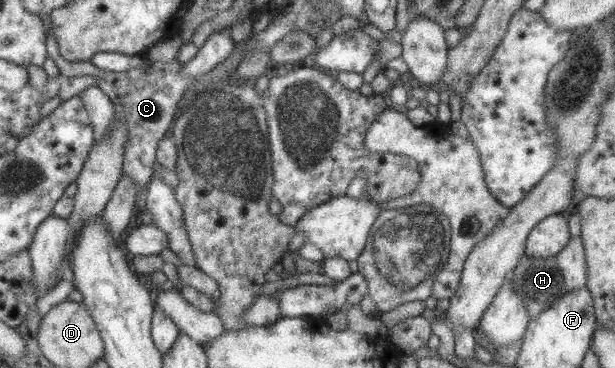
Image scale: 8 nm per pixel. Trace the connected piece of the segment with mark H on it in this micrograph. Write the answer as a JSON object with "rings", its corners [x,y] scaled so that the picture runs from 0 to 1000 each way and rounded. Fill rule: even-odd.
{"rings":[[[941,641],[927,647],[901,698],[859,698],[850,690],[826,755],[834,772],[834,791],[841,793],[844,815],[849,818],[849,829],[855,840],[859,867],[875,861],[917,799],[951,780],[954,747],[945,649]]]}

